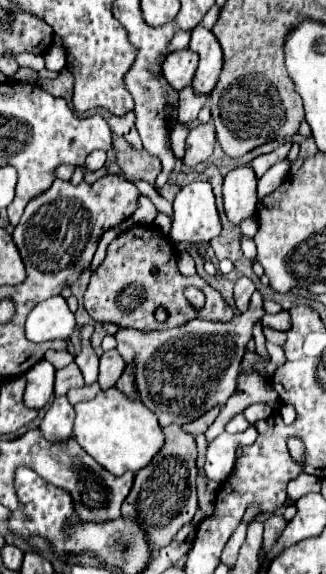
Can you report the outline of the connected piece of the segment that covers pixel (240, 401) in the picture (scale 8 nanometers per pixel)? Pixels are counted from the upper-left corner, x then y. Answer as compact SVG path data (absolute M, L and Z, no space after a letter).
M255 372L245 374L245 376L241 374L237 380L237 394L233 394L227 400L227 404L221 408L221 414L217 416L217 420L207 428L207 432L205 432L207 440L211 442L215 436L219 436L233 416L237 416L239 412L243 412L247 406L251 406L255 402L265 402L271 408L279 406L277 392L273 388L269 388L269 384L261 382L261 378Z

